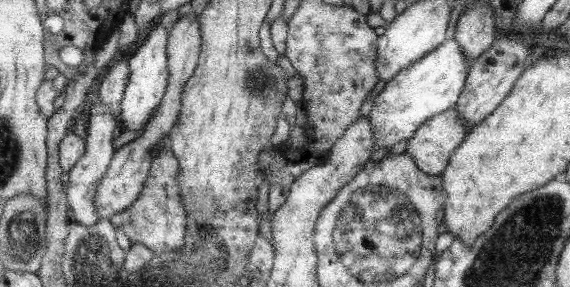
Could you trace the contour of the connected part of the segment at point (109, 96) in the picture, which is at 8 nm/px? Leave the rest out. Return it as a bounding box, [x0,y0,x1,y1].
[99,58,130,106]

